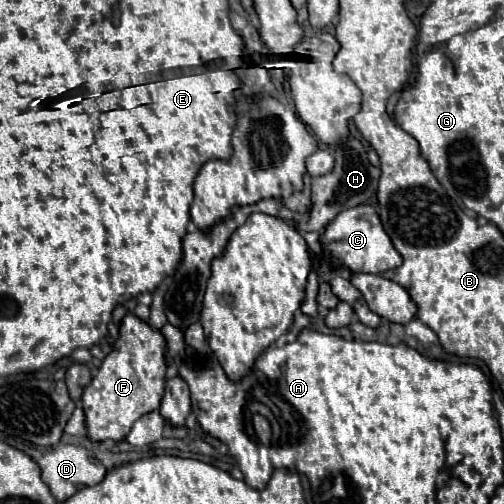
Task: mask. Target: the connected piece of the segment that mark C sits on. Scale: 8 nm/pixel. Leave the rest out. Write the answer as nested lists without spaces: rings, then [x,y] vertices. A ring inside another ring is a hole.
[[[371,205],[351,207],[341,211],[321,235],[321,243],[331,251],[331,257],[337,259],[339,265],[347,267],[355,273],[383,273],[389,269],[397,269],[401,265],[401,255],[395,251],[389,235],[385,233],[379,215]]]

